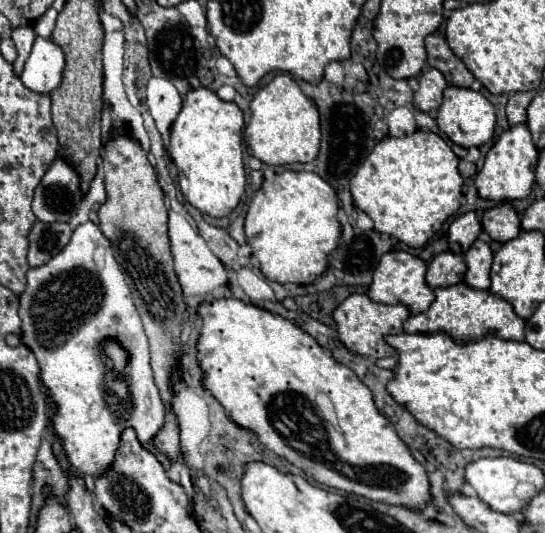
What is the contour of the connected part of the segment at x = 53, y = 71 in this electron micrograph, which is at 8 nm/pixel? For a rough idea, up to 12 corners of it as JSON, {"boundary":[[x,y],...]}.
{"boundary":[[37,38],[21,82],[51,94],[63,80],[61,48]]}

